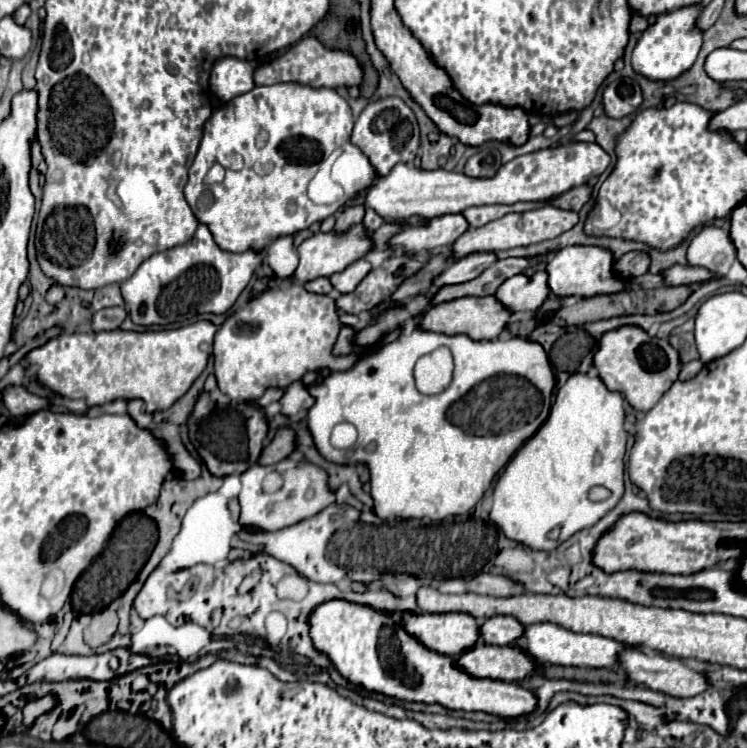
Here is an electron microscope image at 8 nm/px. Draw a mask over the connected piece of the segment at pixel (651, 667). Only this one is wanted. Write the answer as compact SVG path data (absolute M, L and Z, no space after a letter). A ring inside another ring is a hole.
M629 648L629 650L621 652L617 668L619 670L625 668L629 680L635 682L635 684L643 684L643 686L647 686L651 690L659 690L659 692L665 692L665 694L671 694L671 696L679 696L679 698L695 696L701 690L709 688L709 680L707 680L705 672L689 668L679 658L671 658L671 656L663 656L663 654L645 654L645 652L639 652L637 648Z

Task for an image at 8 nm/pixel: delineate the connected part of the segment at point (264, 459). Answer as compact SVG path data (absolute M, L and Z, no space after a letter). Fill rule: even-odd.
M283 426L283 428L277 430L277 434L271 440L271 444L267 446L267 450L263 448L259 464L275 464L275 462L283 460L295 450L295 446L297 446L295 432L291 428L287 428L287 426Z

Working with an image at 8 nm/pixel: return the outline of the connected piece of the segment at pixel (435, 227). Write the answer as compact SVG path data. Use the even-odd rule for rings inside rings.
M443 214L431 218L427 224L409 226L401 234L393 236L393 246L403 246L405 252L417 252L419 248L433 250L437 246L451 246L461 234L469 230L469 222L463 214Z

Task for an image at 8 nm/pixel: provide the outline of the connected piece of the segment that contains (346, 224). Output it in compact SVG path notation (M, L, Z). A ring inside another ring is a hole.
M349 204L345 206L339 216L337 216L337 224L335 224L335 230L337 232L343 232L347 228L351 228L353 224L359 224L365 216L365 206L363 204Z

